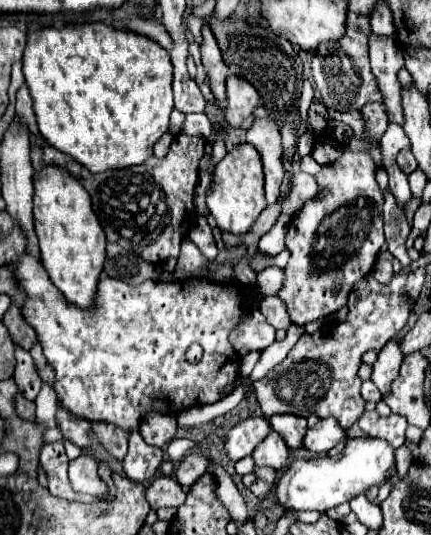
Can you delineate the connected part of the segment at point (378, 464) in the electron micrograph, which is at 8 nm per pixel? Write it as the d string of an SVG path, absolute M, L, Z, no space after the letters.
M348 438L338 456L324 456L312 460L294 460L276 484L278 502L294 510L320 510L326 512L334 506L350 502L354 496L366 494L372 486L382 486L396 466L396 450L380 438Z

